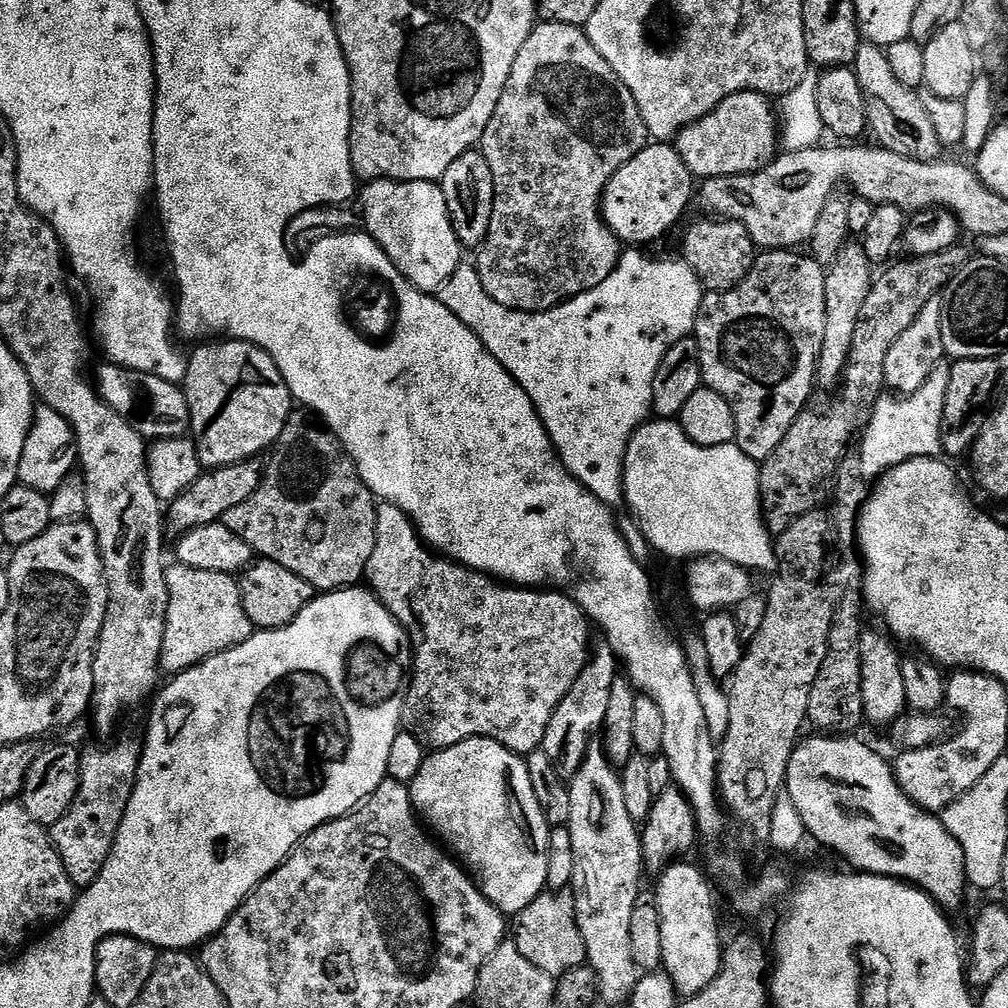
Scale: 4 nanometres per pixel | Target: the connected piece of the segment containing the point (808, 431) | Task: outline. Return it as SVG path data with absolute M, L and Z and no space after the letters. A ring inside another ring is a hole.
M953 246L925 256L912 256L908 260L897 259L881 271L885 271L881 276L879 273L873 279L866 302L862 302L858 310L858 323L854 338L850 341L844 374L835 393L837 396L829 402L828 408L809 406L800 412L794 426L786 430L786 438L778 442L778 450L774 450L774 454L760 464L760 506L764 510L769 532L785 532L788 525L802 514L825 503L836 467L842 463L843 456L840 455L844 447L851 442L852 435L854 440L867 424L870 402L885 391L884 370L890 346L894 346L910 322L922 314L926 302L937 296L944 285L954 278L956 271L968 263L970 253L960 247Z

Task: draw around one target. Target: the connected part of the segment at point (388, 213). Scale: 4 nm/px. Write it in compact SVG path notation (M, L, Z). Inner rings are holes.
M374 180L363 185L362 196L363 192L365 224L363 224L363 227L366 229L368 235L372 236L378 242L378 246L392 259L396 269L398 269L419 292L427 292L429 294L439 293L440 289L444 287L444 283L451 278L454 274L454 270L462 262L462 256L460 256L460 252L462 253L462 245L458 237L454 234L454 226L448 213L448 207L446 206L443 187L441 187L439 183L430 180L419 180L418 182L406 182L405 180Z

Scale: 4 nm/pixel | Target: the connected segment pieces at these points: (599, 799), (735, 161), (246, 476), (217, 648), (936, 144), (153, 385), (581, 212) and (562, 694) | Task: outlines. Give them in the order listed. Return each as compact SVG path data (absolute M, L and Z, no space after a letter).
M603 747L589 748L578 774L570 781L570 818L566 826L570 830L570 842L574 842L576 855L570 890L576 896L578 930L582 930L582 942L586 942L588 951L587 967L594 970L600 983L599 999L608 1004L624 1006L632 997L638 979L634 954L630 954L630 913L634 911L634 902L642 891L640 879L645 879L646 873L640 845L641 829L637 821L630 818L630 810L622 794L620 775L617 765L613 764Z
M739 92L723 100L698 122L680 129L674 146L693 177L705 181L723 176L745 176L761 172L772 163L778 155L776 147L782 144L782 124L772 104L762 92Z
M253 458L230 466L201 471L199 478L182 495L169 503L165 515L167 533L179 538L192 528L221 523L226 510L242 506L242 502L246 502L246 498L250 498L250 494L258 490L264 477L264 469L265 465L259 459Z
M179 562L173 565L166 574L166 590L170 594L170 602L166 610L166 638L160 655L160 666L165 673L179 674L220 652L241 645L256 629L242 606L239 581L231 573L196 570Z
M861 43L854 61L854 71L864 95L867 127L876 135L875 143L906 158L941 159L942 145L934 131L934 124L930 122L930 114L926 114L921 93L898 82L888 61L887 51L877 44Z
M103 363L94 368L97 392L115 412L132 423L134 430L138 430L145 441L155 442L189 435L192 426L190 406L180 384L166 382L166 378L146 374L142 370L130 370L121 364Z
M551 22L537 23L526 46L520 51L518 62L514 64L514 70L508 79L506 90L494 110L494 118L490 118L490 126L486 126L484 137L480 139L478 148L483 152L486 162L490 162L490 174L494 174L494 214L490 218L490 230L488 237L478 249L480 257L474 260L474 267L480 273L482 286L494 302L506 306L510 310L522 310L523 312L545 312L551 308L557 308L568 300L573 300L578 294L586 290L594 290L594 286L606 282L610 274L618 266L622 255L622 241L608 227L604 220L602 201L604 191L614 174L647 148L650 143L648 127L642 120L642 114L634 100L634 94L621 82L620 77L613 74L612 64L594 48L584 33L583 27L578 24L554 24Z
M385 503L376 510L376 545L364 575L372 595L403 626L412 645L410 679L400 715L403 731L418 738L428 750L474 738L493 740L517 754L543 745L546 726L550 726L558 702L566 698L590 655L590 621L569 596L560 590L505 586L491 576L433 554L420 539L412 519L398 506Z

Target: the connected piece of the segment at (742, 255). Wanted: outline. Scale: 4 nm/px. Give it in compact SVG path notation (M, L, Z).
M704 218L696 220L684 236L682 258L698 274L700 285L705 293L728 292L746 278L754 266L758 255L758 246L752 240L752 231L742 222L723 218Z

